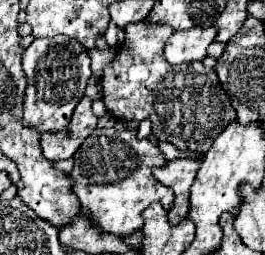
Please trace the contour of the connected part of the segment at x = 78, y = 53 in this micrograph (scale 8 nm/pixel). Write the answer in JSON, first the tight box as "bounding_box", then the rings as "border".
{"bounding_box":[23,36,91,132],"border":[[[65,36],[35,38],[23,52],[23,70],[27,76],[23,122],[39,128],[41,132],[65,130],[77,102],[85,94],[87,80],[91,78],[91,58],[87,48]]]}

